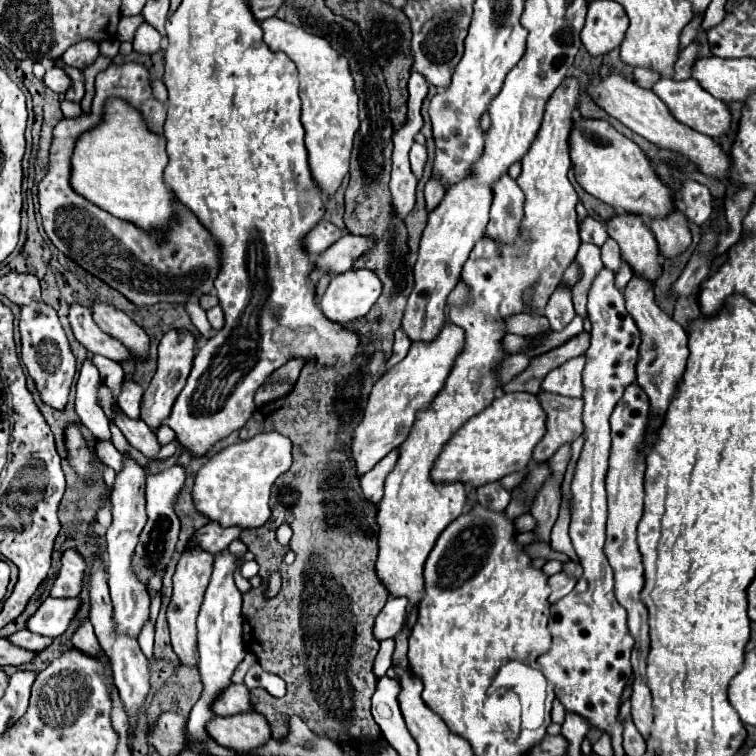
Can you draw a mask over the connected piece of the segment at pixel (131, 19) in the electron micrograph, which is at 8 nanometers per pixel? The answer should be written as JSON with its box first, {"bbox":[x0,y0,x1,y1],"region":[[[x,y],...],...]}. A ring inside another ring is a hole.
{"bbox":[118,14,146,42],"region":[[[136,14],[136,16],[122,16],[120,22],[118,22],[118,38],[132,42],[136,28],[138,28],[140,24],[144,24],[144,22],[146,22],[146,20],[144,20],[142,14]]]}

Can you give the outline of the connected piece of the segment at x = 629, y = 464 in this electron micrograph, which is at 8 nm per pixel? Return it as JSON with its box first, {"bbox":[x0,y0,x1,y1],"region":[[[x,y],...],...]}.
{"bbox":[604,384,652,738],"region":[[[630,384],[624,390],[624,396],[618,400],[612,416],[612,448],[610,448],[610,460],[608,460],[608,472],[606,472],[606,494],[608,494],[608,524],[606,524],[606,546],[604,554],[608,556],[608,562],[614,570],[614,594],[616,600],[626,608],[628,612],[628,630],[634,638],[632,648],[632,670],[634,670],[634,682],[632,682],[632,720],[640,734],[648,738],[650,726],[652,726],[652,698],[650,690],[646,686],[646,654],[648,654],[648,612],[644,604],[640,602],[640,590],[644,584],[644,568],[642,558],[636,544],[636,526],[644,514],[644,470],[646,470],[646,454],[642,452],[642,440],[646,434],[650,422],[650,402],[648,394],[644,394],[644,388],[640,384]]]}

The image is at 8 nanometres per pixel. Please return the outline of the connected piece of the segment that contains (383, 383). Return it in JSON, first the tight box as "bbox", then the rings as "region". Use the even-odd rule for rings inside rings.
{"bbox":[352,320,464,476],"region":[[[450,320],[444,322],[440,334],[432,342],[412,342],[408,356],[392,366],[372,388],[364,418],[356,426],[352,440],[352,458],[356,460],[356,472],[362,476],[376,466],[390,450],[398,448],[410,434],[416,414],[426,410],[436,394],[442,390],[456,358],[464,350],[464,332]]]}

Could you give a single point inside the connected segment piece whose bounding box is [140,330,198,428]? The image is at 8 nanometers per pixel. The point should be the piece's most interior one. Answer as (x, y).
(175, 352)

